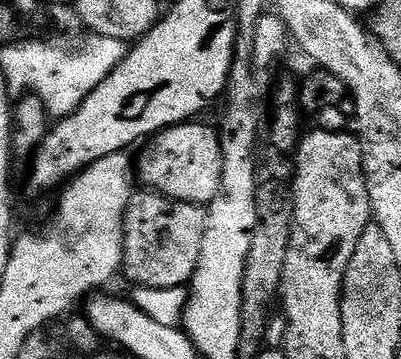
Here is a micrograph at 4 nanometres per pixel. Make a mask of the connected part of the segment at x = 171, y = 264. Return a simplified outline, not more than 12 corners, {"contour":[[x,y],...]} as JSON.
{"contour":[[138,191],[126,212],[125,276],[183,287],[207,210]]}

